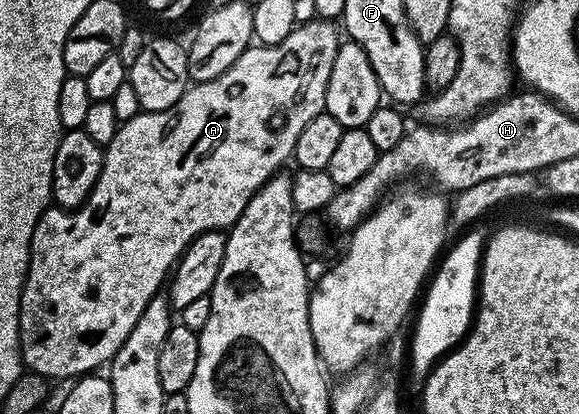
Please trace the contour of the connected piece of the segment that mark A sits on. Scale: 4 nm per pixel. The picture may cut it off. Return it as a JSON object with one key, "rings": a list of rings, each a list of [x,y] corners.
{"rings":[[[314,20],[295,27],[291,36],[287,36],[287,40],[283,40],[277,46],[250,45],[249,49],[239,56],[239,60],[235,60],[235,64],[231,64],[231,68],[223,72],[223,76],[215,76],[215,80],[190,85],[185,95],[171,108],[142,112],[131,120],[120,123],[115,136],[108,146],[104,147],[105,159],[99,172],[99,180],[95,180],[93,190],[85,203],[76,210],[66,210],[56,204],[45,209],[39,216],[35,232],[31,236],[29,271],[25,273],[25,287],[21,290],[19,312],[21,361],[32,373],[42,374],[46,380],[54,380],[53,378],[76,380],[112,362],[115,352],[123,348],[123,340],[131,336],[135,320],[143,316],[143,308],[147,308],[147,304],[166,285],[178,258],[184,254],[193,240],[208,230],[228,231],[230,226],[236,224],[243,208],[247,208],[247,200],[251,200],[251,196],[255,196],[258,188],[284,167],[281,165],[285,161],[293,158],[293,149],[299,140],[299,132],[303,132],[308,122],[325,109],[327,80],[331,76],[331,64],[335,64],[339,45],[337,30],[333,26],[336,25],[329,20]]]}

